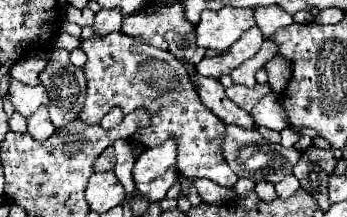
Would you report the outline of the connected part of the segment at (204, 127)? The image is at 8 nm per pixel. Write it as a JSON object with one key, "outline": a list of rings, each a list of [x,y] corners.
{"outline":[[[119,32],[103,38],[91,36],[89,40],[81,42],[81,50],[87,54],[87,98],[79,120],[85,124],[99,124],[105,110],[115,106],[123,108],[125,114],[137,108],[147,108],[151,114],[151,126],[141,128],[131,140],[145,148],[153,148],[163,144],[167,138],[175,138],[177,170],[185,178],[207,178],[225,188],[231,188],[237,182],[237,174],[229,168],[219,150],[225,124],[199,100],[197,88],[193,88],[185,70],[185,62],[179,62],[165,50],[143,44],[141,40]]]}

